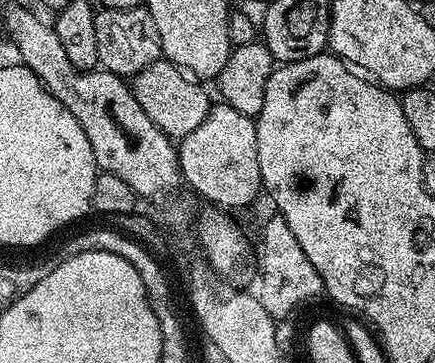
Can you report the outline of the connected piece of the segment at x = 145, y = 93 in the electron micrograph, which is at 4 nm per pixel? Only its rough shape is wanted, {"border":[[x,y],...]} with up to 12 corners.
{"border":[[165,58],[132,77],[136,102],[171,138],[192,134],[212,99]]}

